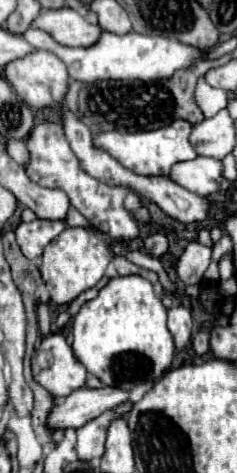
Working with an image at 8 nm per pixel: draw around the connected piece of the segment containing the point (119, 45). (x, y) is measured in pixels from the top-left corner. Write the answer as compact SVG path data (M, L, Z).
M30 28L26 30L24 38L34 46L42 50L54 52L68 68L70 78L80 82L98 82L98 80L156 80L156 78L168 78L168 74L174 74L174 70L192 66L204 50L184 46L178 40L164 38L164 36L148 36L138 32L128 32L124 36L112 34L108 30L100 32L100 38L96 44L86 48L68 48L58 44L52 36L44 34L42 30Z

